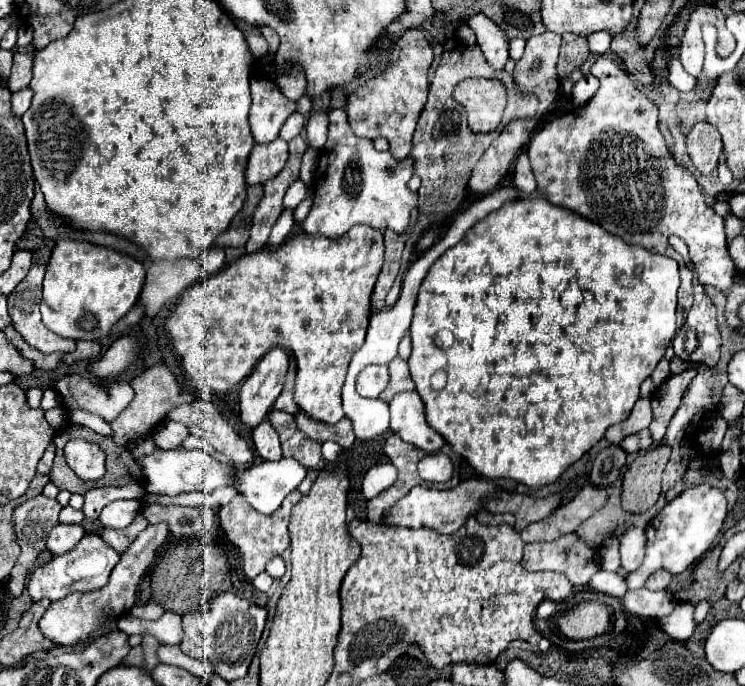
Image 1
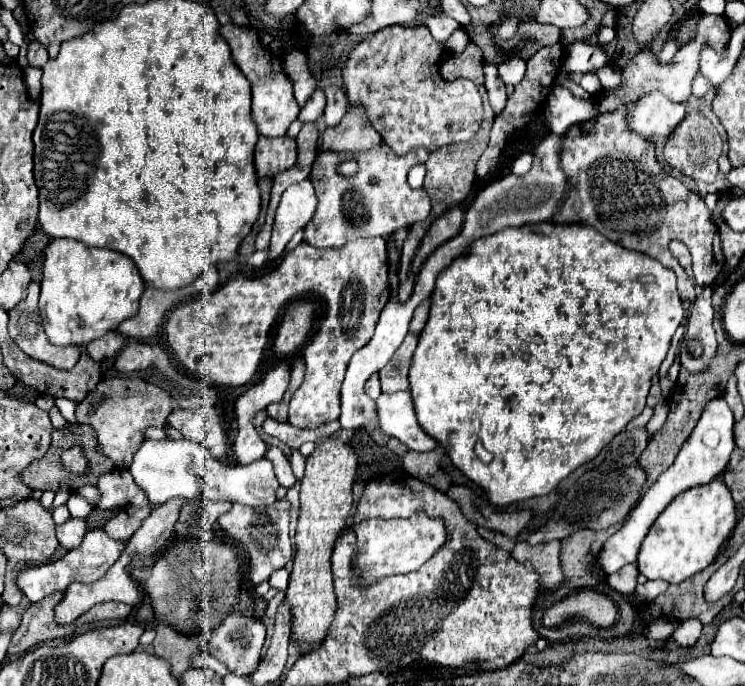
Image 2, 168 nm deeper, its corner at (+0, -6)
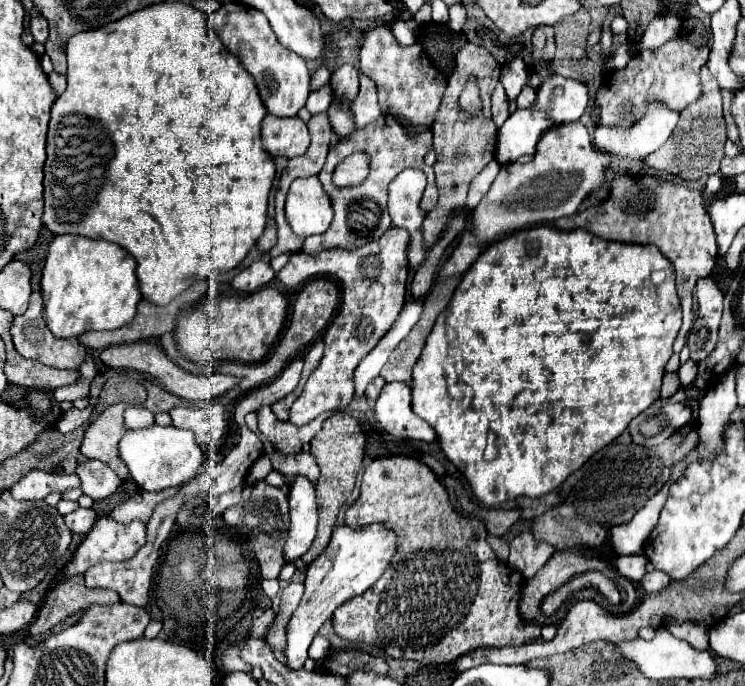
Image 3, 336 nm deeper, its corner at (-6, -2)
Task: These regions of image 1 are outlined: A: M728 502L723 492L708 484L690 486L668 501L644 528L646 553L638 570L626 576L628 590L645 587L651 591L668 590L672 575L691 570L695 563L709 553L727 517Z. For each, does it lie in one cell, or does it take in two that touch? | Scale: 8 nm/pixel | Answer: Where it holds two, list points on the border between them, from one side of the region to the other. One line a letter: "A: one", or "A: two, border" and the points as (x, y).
A: two, border (672, 574), (668, 570), (660, 568), (646, 579), (643, 584), (644, 586)

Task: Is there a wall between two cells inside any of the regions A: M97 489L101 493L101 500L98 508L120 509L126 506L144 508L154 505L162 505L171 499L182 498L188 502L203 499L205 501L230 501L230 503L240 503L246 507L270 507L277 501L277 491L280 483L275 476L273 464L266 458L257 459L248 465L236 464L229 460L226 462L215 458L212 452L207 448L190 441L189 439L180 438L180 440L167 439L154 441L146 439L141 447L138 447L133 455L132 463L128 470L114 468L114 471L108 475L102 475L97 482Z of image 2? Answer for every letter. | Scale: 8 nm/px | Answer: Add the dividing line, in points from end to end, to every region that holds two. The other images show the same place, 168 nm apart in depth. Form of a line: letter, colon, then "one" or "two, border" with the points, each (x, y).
A: two, border (128, 470), (133, 481), (142, 490), (151, 504)

